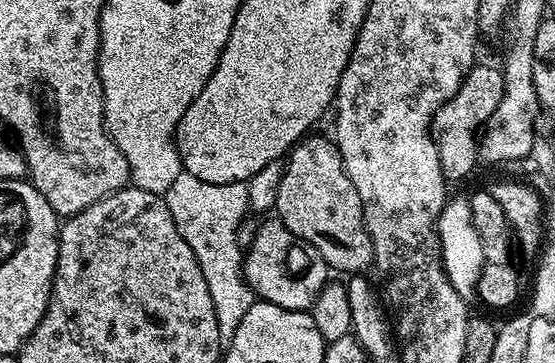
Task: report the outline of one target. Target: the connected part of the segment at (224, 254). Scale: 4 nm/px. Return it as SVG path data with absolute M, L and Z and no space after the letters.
M181 170L174 185L170 185L165 193L164 200L170 209L170 217L174 217L174 225L178 225L178 233L182 233L182 238L186 245L190 245L198 261L198 269L202 269L202 277L206 277L206 289L210 289L210 301L214 303L214 317L218 317L220 342L227 345L242 317L246 317L250 305L258 299L252 286L244 279L242 243L240 247L239 239L240 222L250 211L248 184L214 185L210 181L198 181L198 177Z

